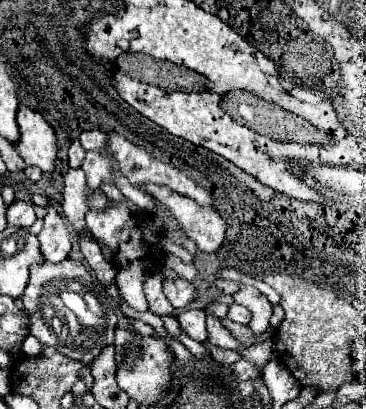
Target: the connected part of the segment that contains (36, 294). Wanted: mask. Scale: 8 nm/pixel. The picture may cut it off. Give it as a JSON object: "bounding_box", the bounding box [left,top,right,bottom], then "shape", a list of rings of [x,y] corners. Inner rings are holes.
{"bounding_box":[21,258,113,364],"shape":[[[71,258],[57,262],[57,264],[43,262],[41,266],[31,268],[31,276],[29,276],[29,282],[21,300],[25,304],[25,312],[29,314],[29,322],[31,322],[29,332],[41,344],[53,346],[61,354],[89,364],[107,344],[113,342],[113,338],[105,334],[99,334],[99,336],[89,334],[89,330],[97,326],[97,298],[89,298],[89,294],[85,294],[85,284],[93,284],[93,276],[81,262],[71,260]],[[69,310],[77,316],[81,330],[83,330],[81,334],[79,332],[71,334],[69,322],[67,322]]]}

